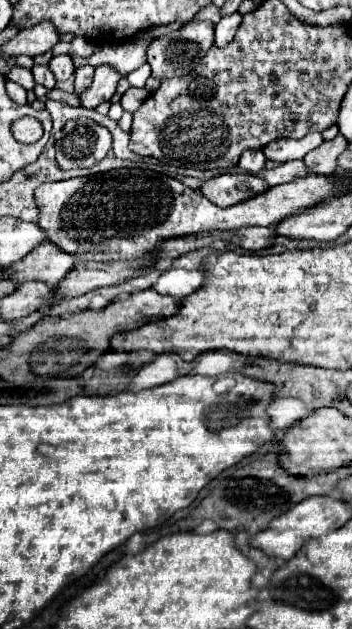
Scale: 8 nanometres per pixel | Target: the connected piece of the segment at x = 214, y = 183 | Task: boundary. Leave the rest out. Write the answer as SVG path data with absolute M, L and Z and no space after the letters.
M223 172L201 184L199 192L213 204L227 208L237 202L249 200L265 192L265 182L255 174L229 174Z

